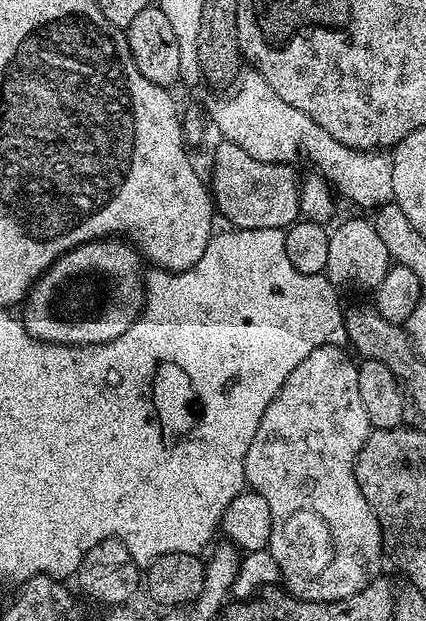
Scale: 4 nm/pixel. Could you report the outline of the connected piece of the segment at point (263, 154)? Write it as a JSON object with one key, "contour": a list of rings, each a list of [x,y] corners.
{"contour":[[[255,69],[243,70],[228,92],[206,107],[211,124],[213,121],[223,140],[234,143],[260,162],[285,164],[300,154],[319,168],[319,174],[340,191],[341,198],[344,196],[364,209],[372,211],[392,201],[393,163],[387,154],[339,143],[308,115],[278,99],[270,83]]]}

